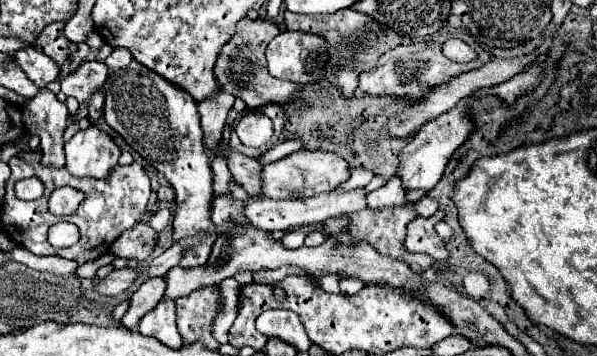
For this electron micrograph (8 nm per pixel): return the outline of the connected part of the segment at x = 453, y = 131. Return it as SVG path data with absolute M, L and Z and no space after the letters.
M461 100L449 112L423 124L423 128L415 134L415 138L399 154L397 174L403 180L403 188L405 190L427 190L427 192L433 190L433 186L441 180L451 154L467 140L471 130L473 130L473 122L467 116L467 100Z

